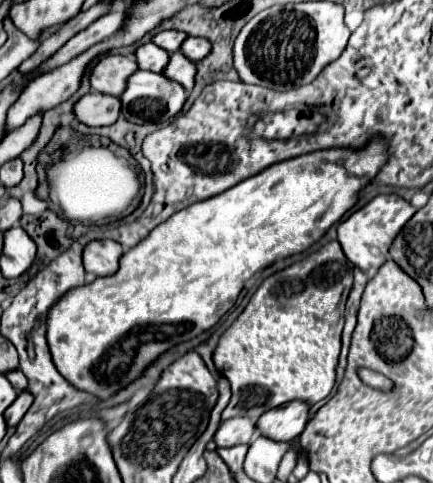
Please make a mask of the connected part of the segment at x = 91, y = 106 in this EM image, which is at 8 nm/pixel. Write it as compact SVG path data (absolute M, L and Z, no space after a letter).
M85 94L75 104L75 116L87 126L109 126L121 114L121 100L107 94Z

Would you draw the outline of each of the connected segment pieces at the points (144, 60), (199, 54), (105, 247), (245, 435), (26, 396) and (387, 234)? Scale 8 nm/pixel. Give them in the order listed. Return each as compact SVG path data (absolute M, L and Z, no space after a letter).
M143 44L137 48L135 52L137 56L137 64L141 70L151 70L151 72L163 72L167 62L169 62L169 54L167 50L159 48L157 44Z
M189 36L183 46L181 46L181 52L193 60L193 62L199 62L203 60L209 52L211 52L211 42L207 38L199 38L199 36Z
M113 240L89 242L83 250L85 270L93 272L97 276L111 276L117 272L121 254L123 254L121 244L117 244Z
M243 416L243 418L223 420L213 440L215 440L217 448L225 448L225 446L249 444L253 436L255 436L255 422L253 420L247 420Z
M21 392L17 396L17 400L5 410L5 422L9 426L17 426L23 420L23 416L27 414L27 410L31 408L31 404L33 404L33 394L31 392Z
M379 194L371 202L367 202L363 208L353 212L337 228L339 244L343 246L343 252L349 258L349 262L355 264L363 272L379 270L389 258L391 242L395 240L395 236L401 232L401 228L407 224L407 220L413 214L415 214L415 208L395 194Z

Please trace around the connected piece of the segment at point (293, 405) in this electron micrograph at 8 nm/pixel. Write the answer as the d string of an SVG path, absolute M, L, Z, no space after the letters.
M297 400L265 412L257 420L257 430L261 436L269 440L291 442L303 432L307 420L309 420L309 404Z

